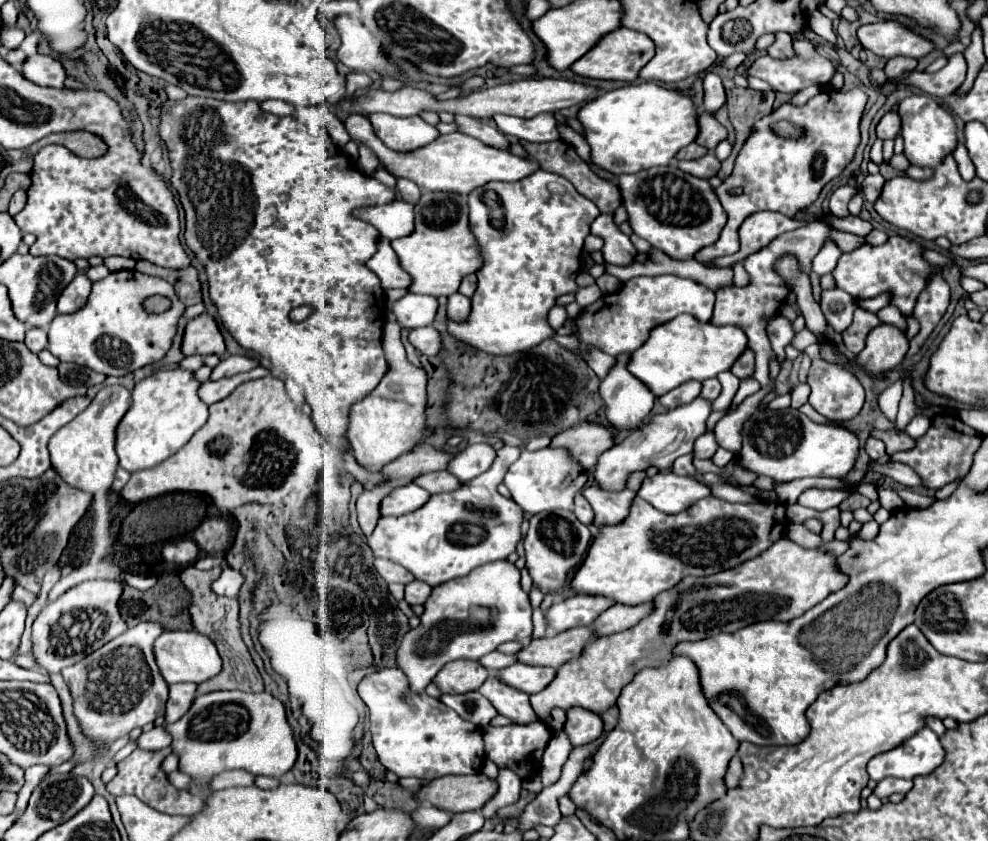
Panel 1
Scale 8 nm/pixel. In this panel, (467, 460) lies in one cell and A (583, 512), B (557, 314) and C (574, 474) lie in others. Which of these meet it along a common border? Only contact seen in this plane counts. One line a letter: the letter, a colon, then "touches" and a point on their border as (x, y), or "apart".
A: apart
B: apart
C: apart

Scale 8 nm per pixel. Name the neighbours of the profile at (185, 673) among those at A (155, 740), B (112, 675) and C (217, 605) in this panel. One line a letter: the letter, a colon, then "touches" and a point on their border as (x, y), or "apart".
A: apart
B: touches (155, 659)
C: touches (217, 652)

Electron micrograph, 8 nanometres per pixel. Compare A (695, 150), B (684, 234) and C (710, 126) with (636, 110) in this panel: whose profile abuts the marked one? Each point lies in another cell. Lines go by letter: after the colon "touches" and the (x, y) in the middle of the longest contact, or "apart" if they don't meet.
A: touches (682, 148)
B: touches (645, 169)
C: touches (698, 125)

